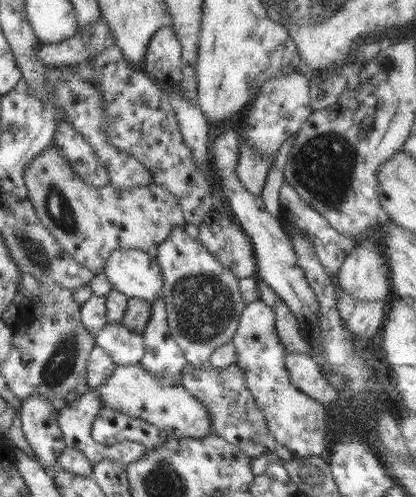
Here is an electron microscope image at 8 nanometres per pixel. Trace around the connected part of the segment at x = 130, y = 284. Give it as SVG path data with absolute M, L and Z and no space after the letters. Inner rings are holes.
M114 249L105 260L102 272L112 289L128 298L138 297L151 303L161 299L164 279L155 255L140 249Z

